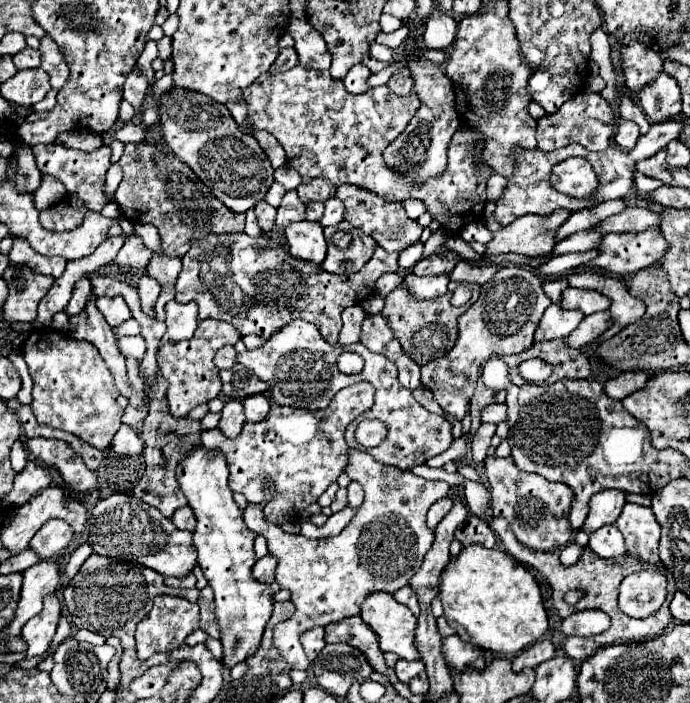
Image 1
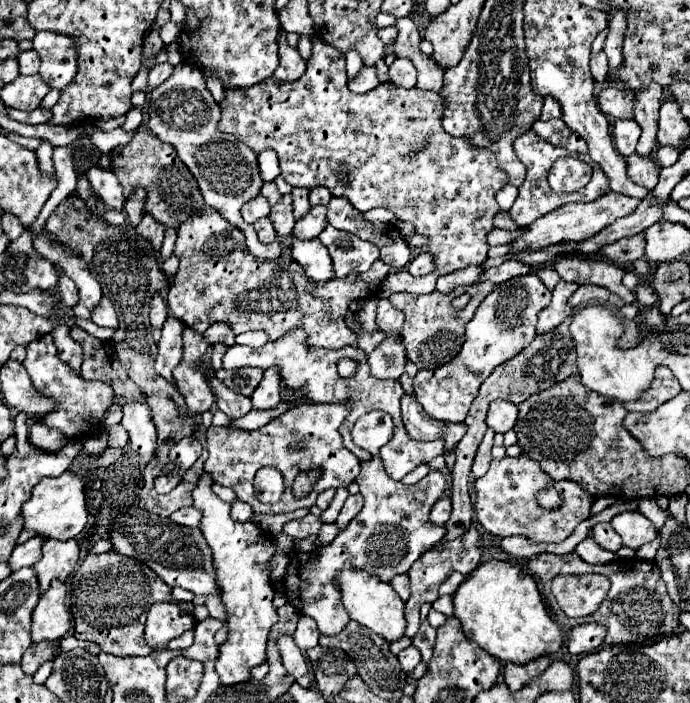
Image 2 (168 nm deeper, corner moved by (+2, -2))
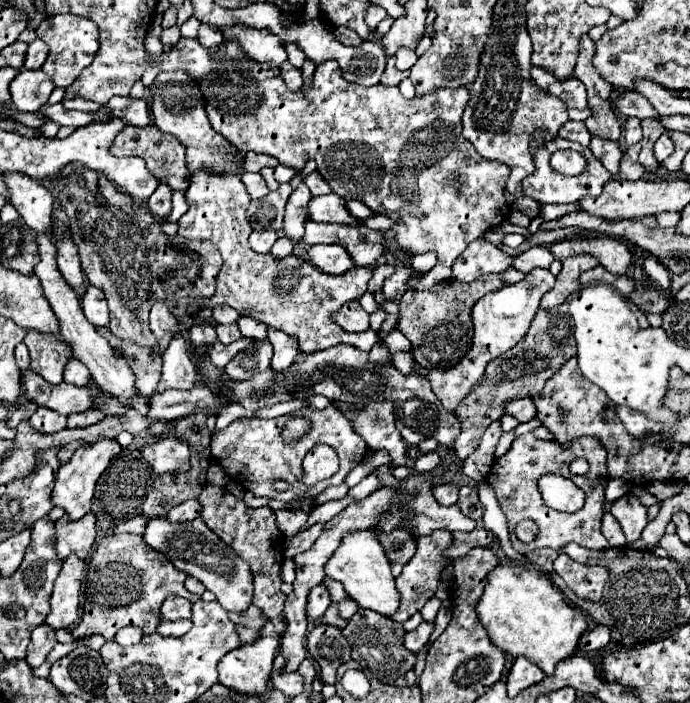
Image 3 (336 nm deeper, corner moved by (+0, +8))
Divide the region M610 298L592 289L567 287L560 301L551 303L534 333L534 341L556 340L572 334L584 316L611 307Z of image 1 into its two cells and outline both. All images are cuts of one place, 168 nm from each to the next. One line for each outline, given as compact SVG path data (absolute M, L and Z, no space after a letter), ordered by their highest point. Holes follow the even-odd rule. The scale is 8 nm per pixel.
M567 287L560 298L561 307L566 310L580 310L584 316L605 311L611 307L610 298L592 289Z
M560 301L551 303L539 321L534 333L534 341L568 337L578 328L583 318L584 314L580 310L566 310L561 307Z

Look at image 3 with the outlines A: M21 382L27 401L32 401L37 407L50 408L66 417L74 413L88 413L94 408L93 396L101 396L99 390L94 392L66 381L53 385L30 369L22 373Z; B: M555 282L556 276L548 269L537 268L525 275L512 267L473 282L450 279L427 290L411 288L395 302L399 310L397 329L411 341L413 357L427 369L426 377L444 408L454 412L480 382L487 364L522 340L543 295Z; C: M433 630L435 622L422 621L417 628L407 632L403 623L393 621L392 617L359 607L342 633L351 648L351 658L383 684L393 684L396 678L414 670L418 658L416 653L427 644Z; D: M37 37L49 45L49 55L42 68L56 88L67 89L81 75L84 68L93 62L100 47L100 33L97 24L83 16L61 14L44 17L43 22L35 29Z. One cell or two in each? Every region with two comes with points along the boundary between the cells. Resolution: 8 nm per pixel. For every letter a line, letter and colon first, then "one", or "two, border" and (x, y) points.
A: one
B: two, border (526, 275), (514, 283), (488, 291), (472, 306), (472, 345), (453, 367), (427, 369)
C: two, border (405, 630), (403, 634), (404, 646), (415, 653)
D: one

